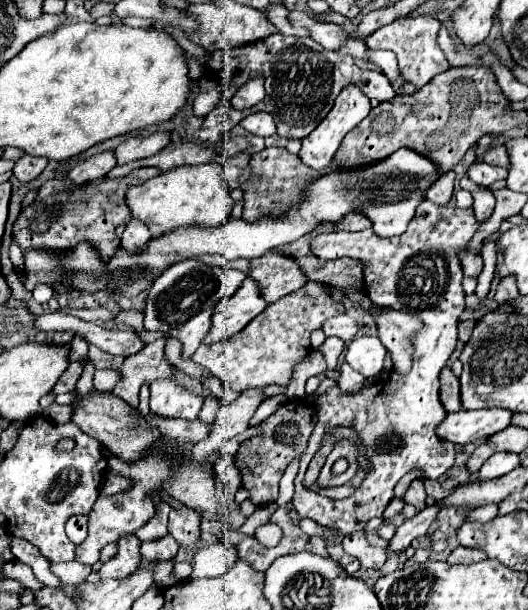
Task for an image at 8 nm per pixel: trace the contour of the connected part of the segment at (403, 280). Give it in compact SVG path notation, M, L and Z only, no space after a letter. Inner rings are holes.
M429 200L419 204L415 218L411 220L405 234L395 238L379 238L375 232L332 232L320 234L311 240L311 250L315 256L334 260L341 256L351 256L363 260L365 264L365 290L375 304L391 306L401 312L415 314L423 320L423 330L415 336L415 356L413 368L407 376L391 374L389 380L379 380L371 388L347 394L339 386L327 390L317 398L315 408L319 422L309 438L309 446L301 456L299 474L295 478L295 498L293 506L301 518L311 518L317 524L331 526L343 534L353 534L363 530L363 526L375 518L383 516L383 510L393 500L395 484L411 470L423 470L427 478L439 478L455 462L455 448L451 442L439 440L435 428L447 418L447 410L439 400L439 372L445 368L449 356L457 344L457 324L465 310L465 292L461 286L463 270L459 264L459 254L467 250L479 224L475 220L473 208L467 210L437 210ZM331 426L351 426L361 436L367 456L371 458L373 472L353 496L345 500L331 502L307 502L307 492L303 492L303 476L313 454L321 446L321 436Z

